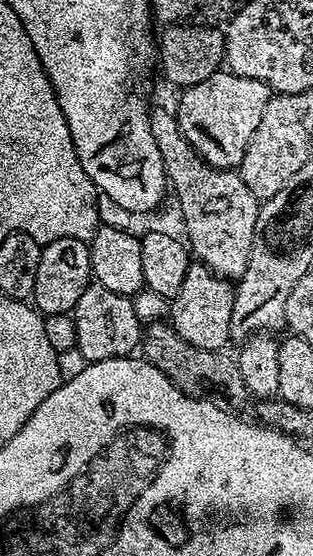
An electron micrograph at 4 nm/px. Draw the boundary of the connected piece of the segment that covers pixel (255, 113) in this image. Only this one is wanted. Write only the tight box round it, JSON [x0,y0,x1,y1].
[175,69,271,169]

